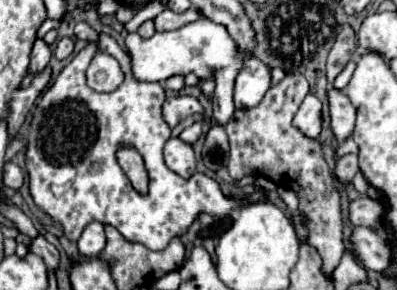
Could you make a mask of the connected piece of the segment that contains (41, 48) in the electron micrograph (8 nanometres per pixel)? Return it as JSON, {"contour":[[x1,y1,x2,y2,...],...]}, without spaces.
{"contour":[[36,39,36,41,34,41,34,49,32,49,32,55,30,55,30,69,28,69,28,77,24,79,22,85,28,85,30,79,32,79,36,73,40,73,40,71,48,65,50,55,52,55,50,45,48,45,44,39]]}

